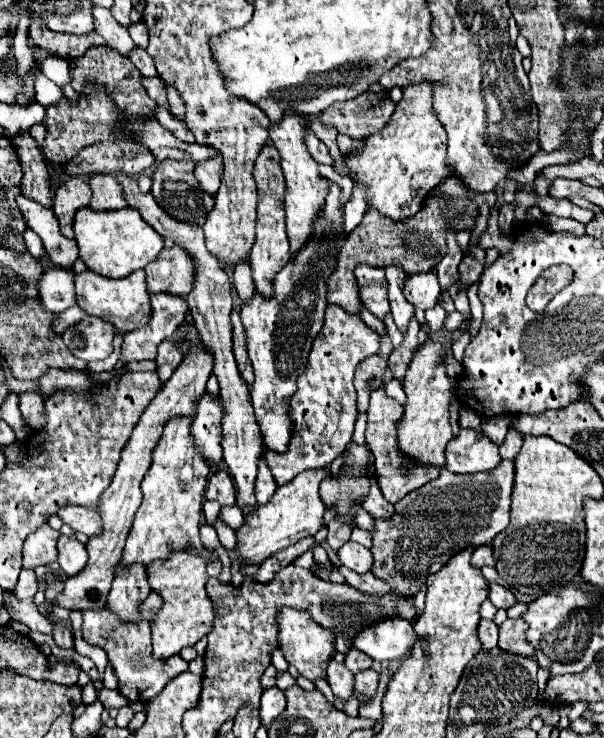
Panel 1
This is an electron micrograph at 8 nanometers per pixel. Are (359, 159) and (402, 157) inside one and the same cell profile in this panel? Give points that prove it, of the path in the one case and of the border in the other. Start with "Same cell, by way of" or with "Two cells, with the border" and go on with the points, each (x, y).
Same cell, by way of (365, 157), (392, 149)

